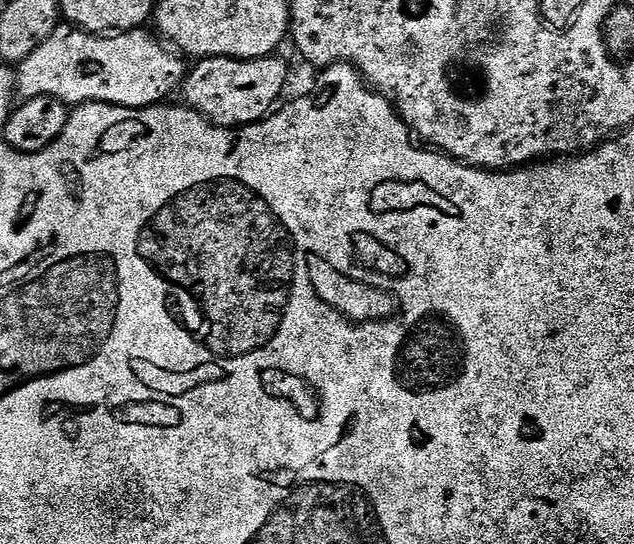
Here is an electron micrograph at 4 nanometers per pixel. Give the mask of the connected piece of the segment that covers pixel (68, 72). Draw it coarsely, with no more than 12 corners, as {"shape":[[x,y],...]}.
{"shape":[[69,23],[21,80],[71,107],[161,105],[188,65],[148,30]]}

